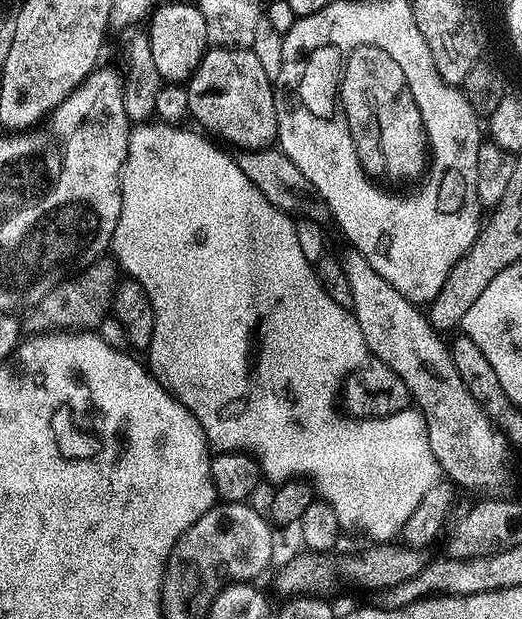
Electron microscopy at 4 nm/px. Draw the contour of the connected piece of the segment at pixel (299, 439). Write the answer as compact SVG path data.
M160 122L136 125L129 133L127 158L125 165L121 167L121 213L115 226L111 252L120 267L124 271L126 268L129 271L126 273L141 283L155 310L155 334L147 350L147 367L176 400L187 406L187 410L191 410L195 418L199 418L203 434L218 453L232 454L242 450L248 452L261 465L261 475L266 481L284 482L304 478L312 485L314 493L335 510L335 518L339 518L342 529L358 528L359 531L366 532L370 536L368 539L373 542L392 541L393 535L396 532L398 535L404 529L422 491L430 488L442 475L435 454L431 454L425 419L416 410L393 410L389 416L377 419L356 419L349 414L340 416L337 413L336 404L339 404L339 393L346 376L367 360L365 339L359 330L359 322L346 305L335 302L328 296L327 290L316 277L314 265L303 258L294 221L289 221L282 209L267 202L267 198L250 182L247 174L239 170L236 159L224 152L224 147L218 146L200 131L188 132L187 129L185 126Z

